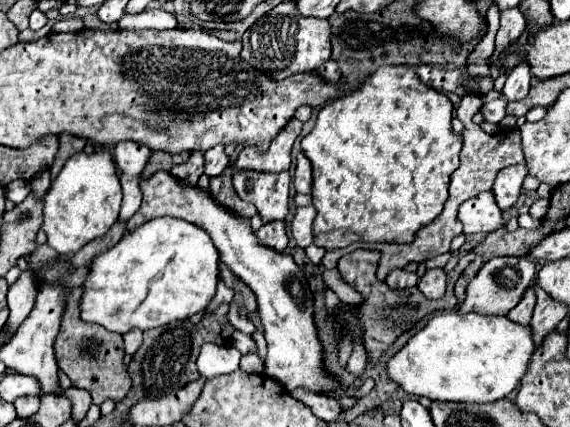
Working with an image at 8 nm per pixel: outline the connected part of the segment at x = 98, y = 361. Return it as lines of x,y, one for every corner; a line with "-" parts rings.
75,288
67,294
67,306
61,322
61,330
55,338
55,356
61,372
69,376
73,386
87,390
93,398
105,398
119,402
131,388
131,378
123,366
123,338
121,334
107,332
99,324
87,324
79,318
77,302
83,294
83,288

